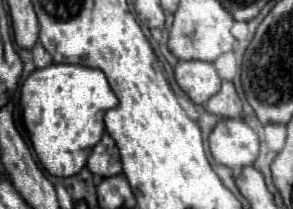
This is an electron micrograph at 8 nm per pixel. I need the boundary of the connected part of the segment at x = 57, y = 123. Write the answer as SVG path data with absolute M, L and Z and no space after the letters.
M59 63L35 69L21 85L19 101L33 149L41 165L57 177L71 177L85 167L91 145L97 145L105 133L105 113L119 105L101 69Z

